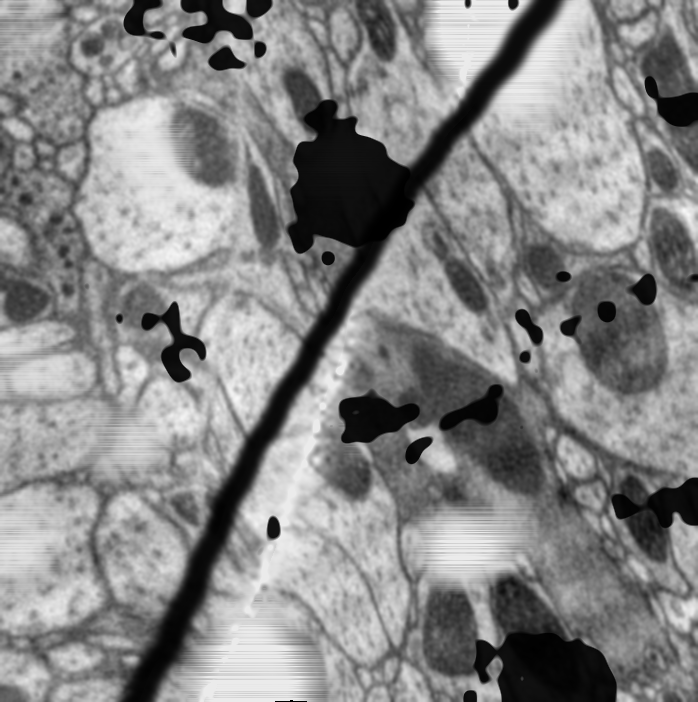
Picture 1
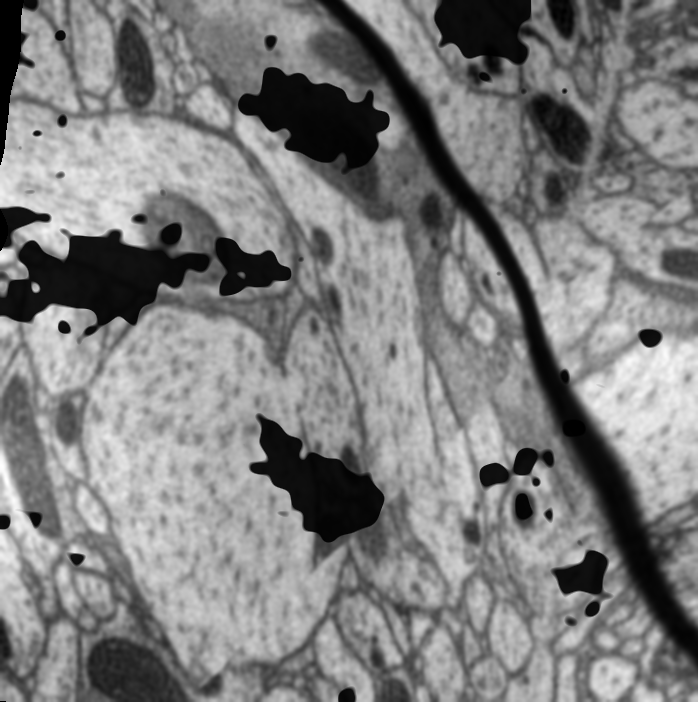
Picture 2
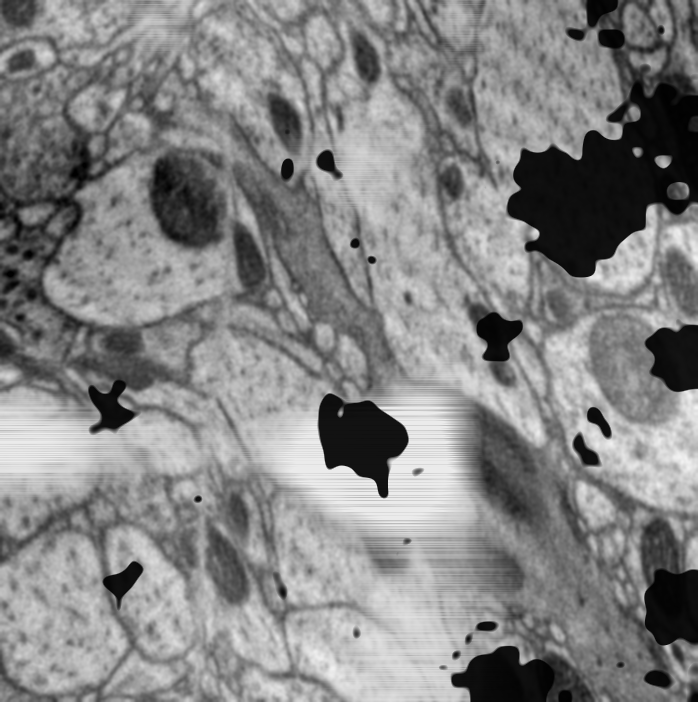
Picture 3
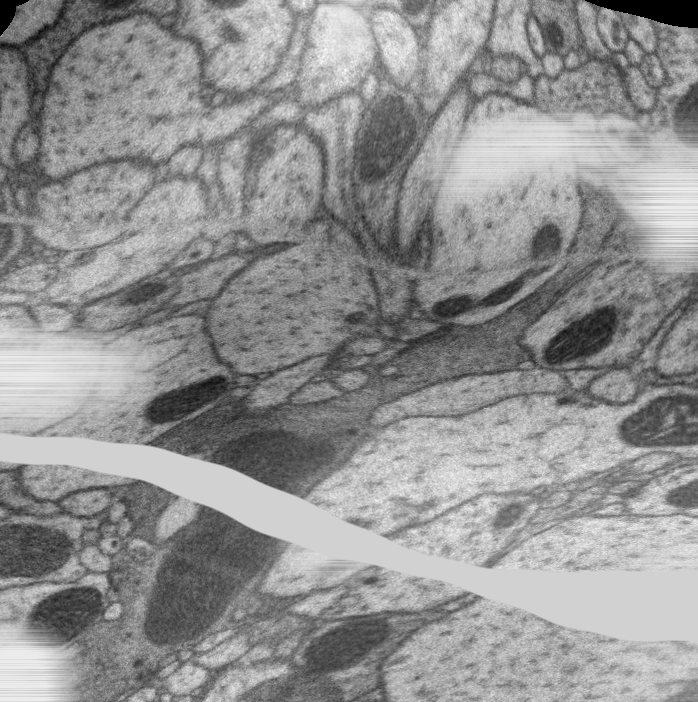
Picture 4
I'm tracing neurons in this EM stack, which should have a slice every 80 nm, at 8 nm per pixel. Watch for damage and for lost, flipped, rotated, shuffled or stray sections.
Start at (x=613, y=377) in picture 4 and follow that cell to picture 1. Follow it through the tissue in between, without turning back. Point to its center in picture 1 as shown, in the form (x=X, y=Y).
(x=345, y=33)

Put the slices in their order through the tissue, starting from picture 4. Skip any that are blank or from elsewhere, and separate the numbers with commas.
4, 1, 3, 2

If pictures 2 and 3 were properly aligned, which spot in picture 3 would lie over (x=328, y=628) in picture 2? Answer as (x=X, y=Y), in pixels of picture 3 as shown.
(x=471, y=1)

